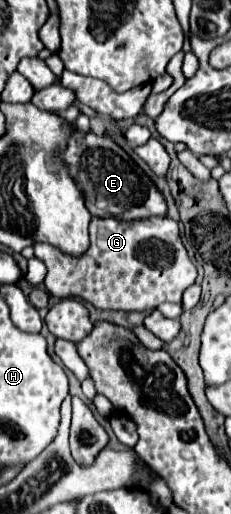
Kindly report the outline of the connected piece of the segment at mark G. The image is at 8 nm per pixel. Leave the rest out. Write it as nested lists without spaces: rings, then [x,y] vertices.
[[[153,216],[143,220],[117,220],[117,218],[92,217],[89,224],[90,246],[89,252],[81,256],[71,256],[61,252],[59,248],[43,242],[33,244],[35,256],[45,260],[47,264],[47,276],[45,276],[45,288],[59,298],[79,296],[97,308],[105,310],[155,310],[163,302],[181,302],[183,292],[195,282],[197,268],[189,260],[189,254],[181,242],[179,226],[169,216]]]

